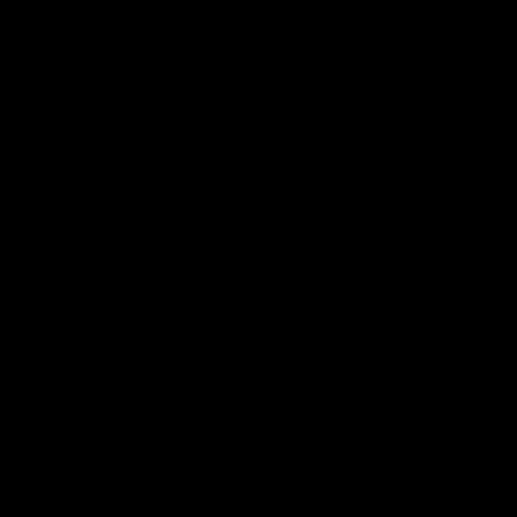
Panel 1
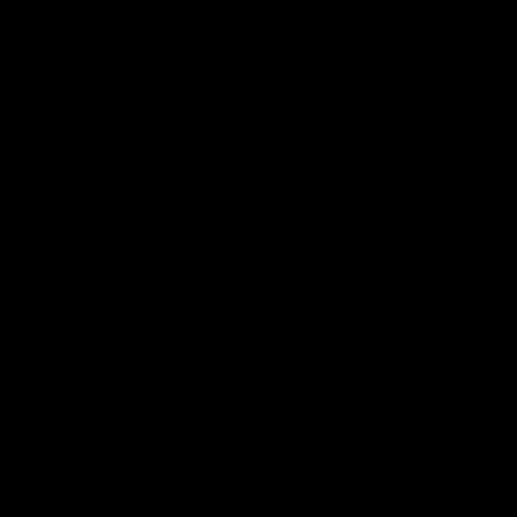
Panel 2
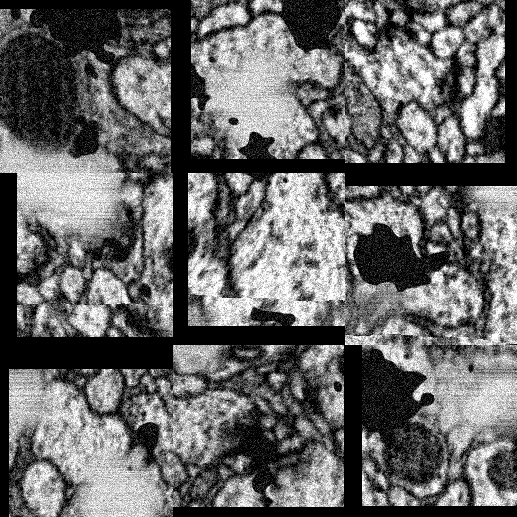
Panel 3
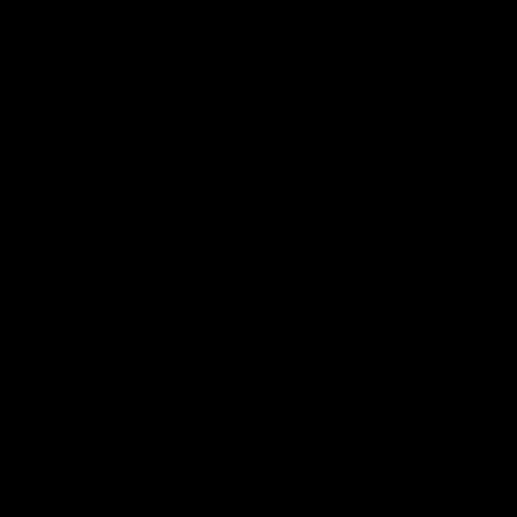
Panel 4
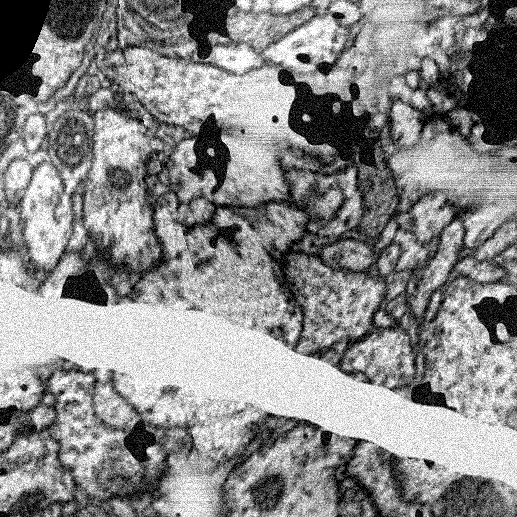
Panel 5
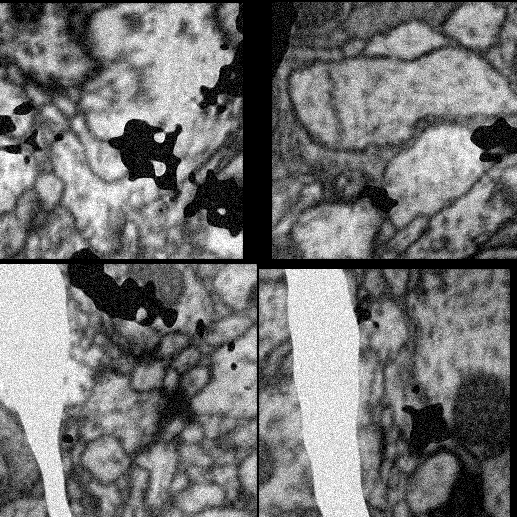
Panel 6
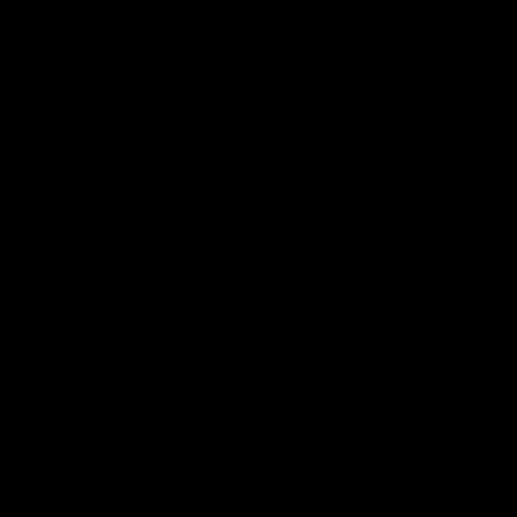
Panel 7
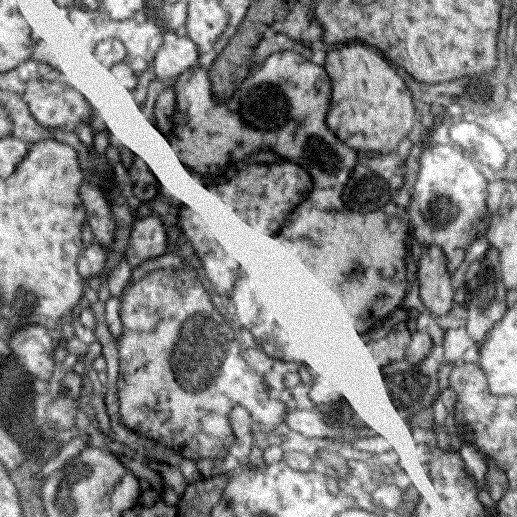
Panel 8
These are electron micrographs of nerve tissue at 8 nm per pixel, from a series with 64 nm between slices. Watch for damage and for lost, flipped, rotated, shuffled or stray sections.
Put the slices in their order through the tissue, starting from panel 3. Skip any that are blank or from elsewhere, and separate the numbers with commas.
3, 5, 6, 8

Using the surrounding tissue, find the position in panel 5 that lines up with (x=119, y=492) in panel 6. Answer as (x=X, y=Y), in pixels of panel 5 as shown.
(x=435, y=246)

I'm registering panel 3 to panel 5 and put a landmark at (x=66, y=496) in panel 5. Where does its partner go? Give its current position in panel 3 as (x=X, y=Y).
(x=177, y=476)

